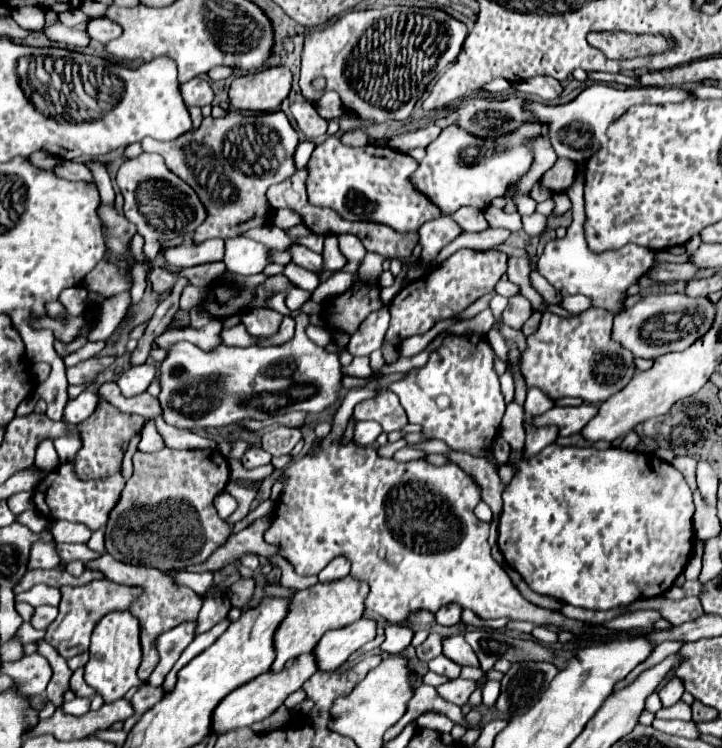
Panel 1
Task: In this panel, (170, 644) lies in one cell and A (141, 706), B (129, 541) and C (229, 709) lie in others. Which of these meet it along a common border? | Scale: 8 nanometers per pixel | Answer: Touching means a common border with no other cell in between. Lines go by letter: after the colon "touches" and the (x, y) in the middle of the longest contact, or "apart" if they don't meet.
A: touches (154, 684)
B: apart
C: apart

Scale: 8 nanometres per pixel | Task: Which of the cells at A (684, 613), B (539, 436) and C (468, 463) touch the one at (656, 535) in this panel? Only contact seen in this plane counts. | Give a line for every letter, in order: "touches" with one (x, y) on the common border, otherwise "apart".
A: touches (645, 598)
B: touches (538, 452)
C: touches (502, 501)

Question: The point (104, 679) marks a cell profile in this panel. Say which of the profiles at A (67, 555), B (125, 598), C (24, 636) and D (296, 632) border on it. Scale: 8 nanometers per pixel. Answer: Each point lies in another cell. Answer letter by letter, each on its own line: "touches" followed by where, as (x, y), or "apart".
A: apart
B: touches (99, 621)
C: apart
D: apart

